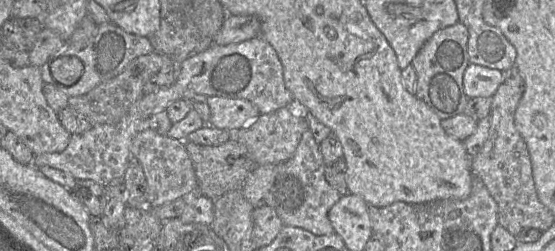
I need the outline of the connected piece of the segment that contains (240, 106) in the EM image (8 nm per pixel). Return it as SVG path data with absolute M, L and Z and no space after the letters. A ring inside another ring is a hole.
M207 96L210 108L210 125L236 132L260 115L257 107L247 99Z

